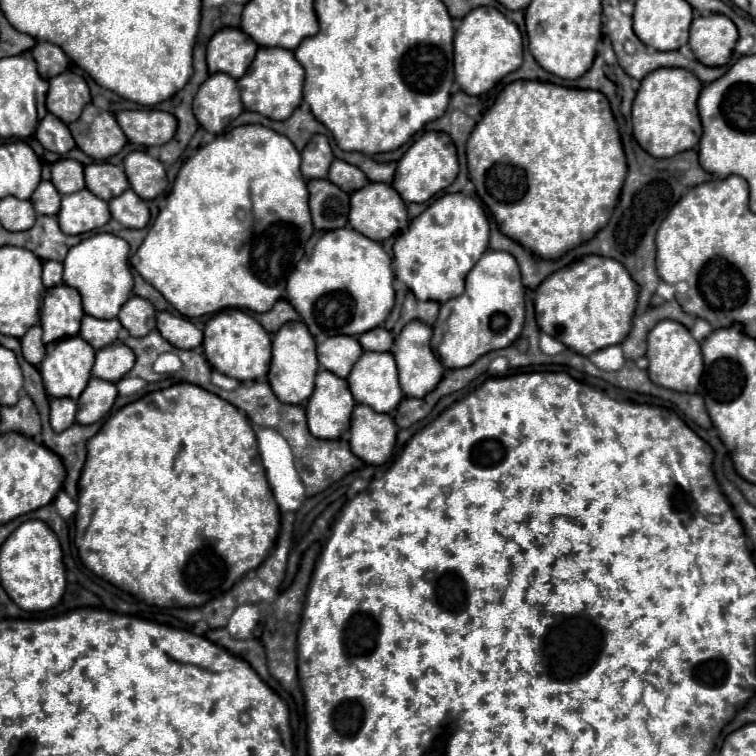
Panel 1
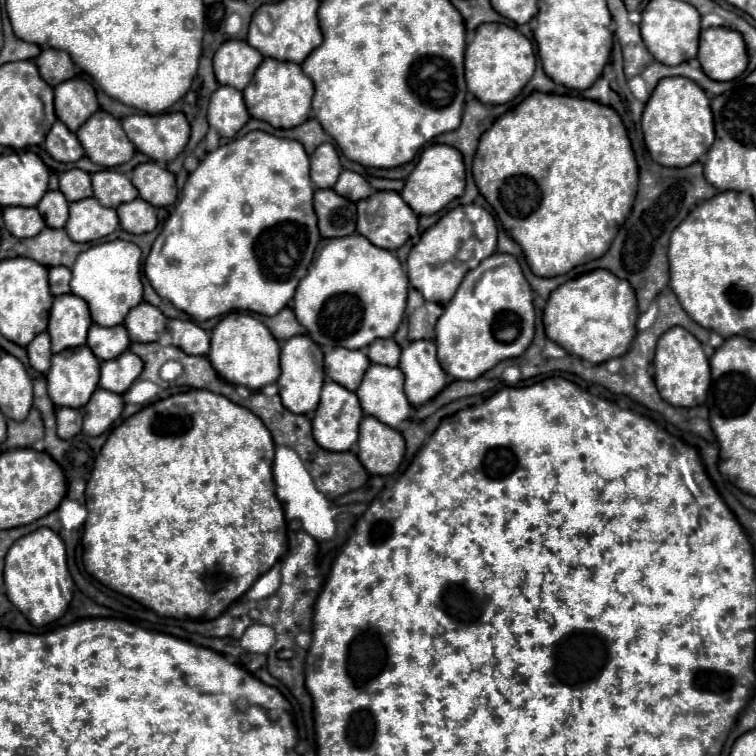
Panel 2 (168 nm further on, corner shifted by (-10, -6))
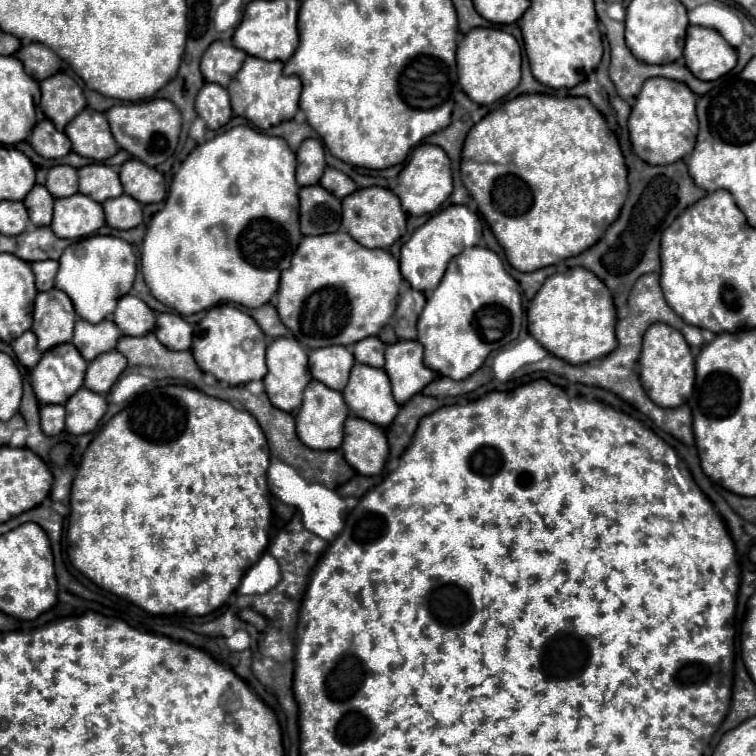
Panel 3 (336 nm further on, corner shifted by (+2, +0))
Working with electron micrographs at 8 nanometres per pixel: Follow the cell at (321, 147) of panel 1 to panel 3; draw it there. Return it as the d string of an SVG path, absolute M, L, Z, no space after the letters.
M308 138L302 142L302 146L296 152L298 156L298 168L296 168L296 180L300 186L312 186L318 184L322 178L322 172L326 168L324 158L324 146L316 138Z

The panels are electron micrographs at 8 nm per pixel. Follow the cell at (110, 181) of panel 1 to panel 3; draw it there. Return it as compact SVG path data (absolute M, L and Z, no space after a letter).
M88 164L78 170L80 192L94 198L96 202L104 202L108 198L122 196L122 184L114 168L106 164Z

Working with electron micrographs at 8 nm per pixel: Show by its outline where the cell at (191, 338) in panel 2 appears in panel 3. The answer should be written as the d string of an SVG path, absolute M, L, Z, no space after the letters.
M158 314L154 334L170 350L188 350L192 346L194 329L180 314Z

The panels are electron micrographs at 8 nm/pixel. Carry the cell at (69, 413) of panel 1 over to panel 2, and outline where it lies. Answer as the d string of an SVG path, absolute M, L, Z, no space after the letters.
M58 408L56 410L58 436L62 440L74 438L82 430L82 410L78 408Z

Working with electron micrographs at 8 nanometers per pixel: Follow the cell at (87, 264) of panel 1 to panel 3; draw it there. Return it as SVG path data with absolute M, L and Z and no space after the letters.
M88 236L70 244L60 256L56 288L64 290L76 308L76 314L92 324L108 318L120 296L128 294L136 276L136 254L132 244L116 236Z

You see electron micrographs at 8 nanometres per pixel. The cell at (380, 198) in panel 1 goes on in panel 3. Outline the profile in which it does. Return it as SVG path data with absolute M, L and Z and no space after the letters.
M380 186L360 188L342 200L342 226L348 234L352 234L352 238L356 238L366 248L390 248L400 238L400 214L404 212L400 208L400 200L396 198L396 194Z

